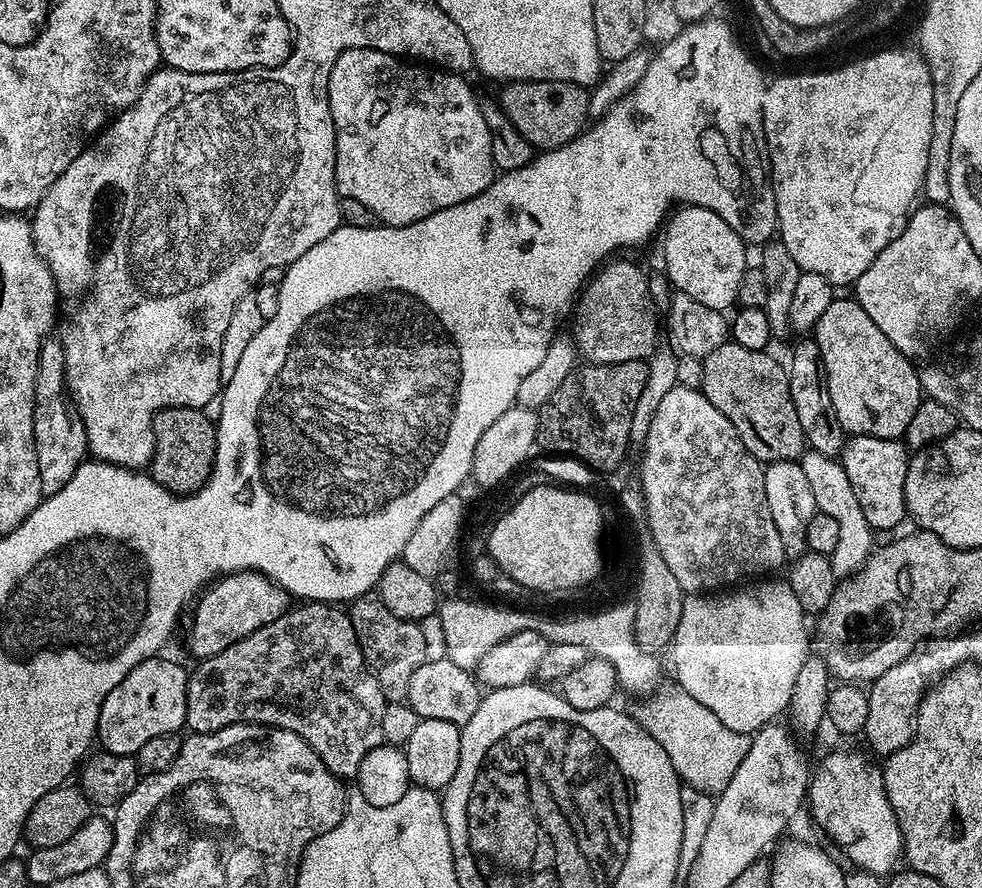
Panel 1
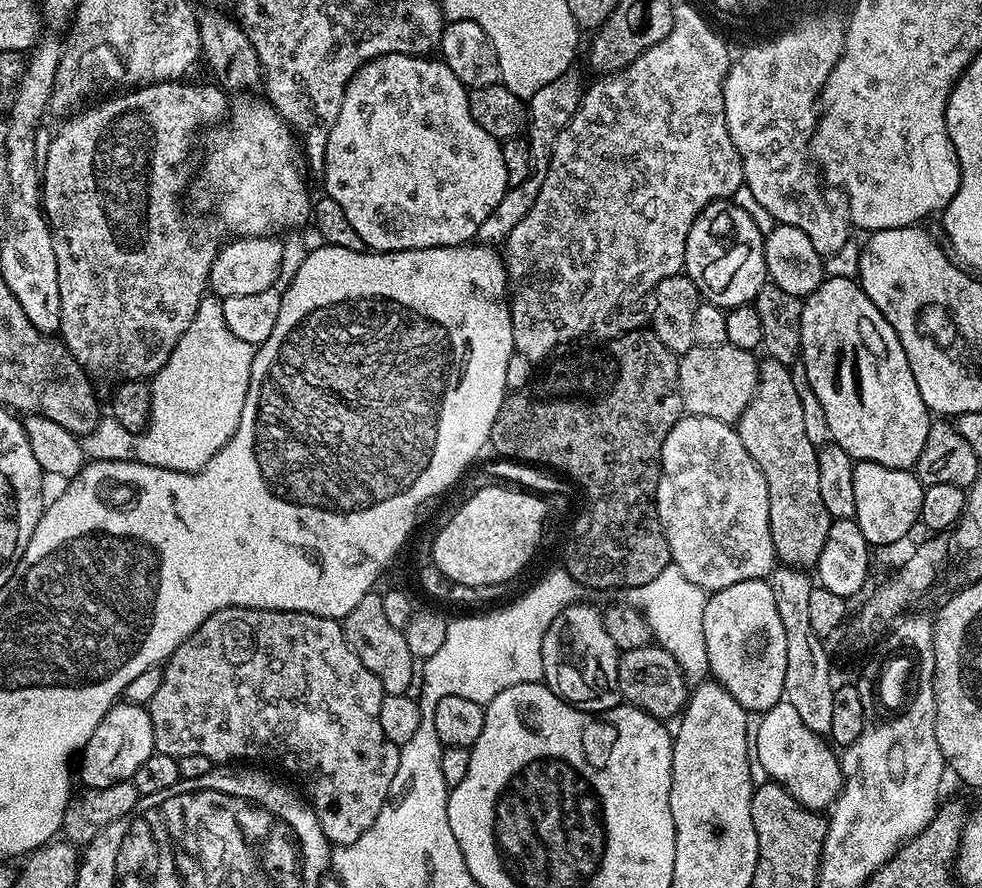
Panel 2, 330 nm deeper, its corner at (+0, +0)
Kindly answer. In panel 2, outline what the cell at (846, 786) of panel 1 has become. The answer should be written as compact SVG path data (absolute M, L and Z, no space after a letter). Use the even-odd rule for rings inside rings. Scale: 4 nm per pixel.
M785 700L761 715L758 732L754 737L754 756L765 775L783 785L798 803L819 812L829 809L835 803L844 782L839 757L832 752L834 750L829 743L823 740L802 722L798 710Z

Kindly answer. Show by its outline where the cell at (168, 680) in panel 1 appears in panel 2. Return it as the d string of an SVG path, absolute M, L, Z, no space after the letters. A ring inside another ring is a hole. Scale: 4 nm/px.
M117 702L102 718L102 722L98 722L94 734L90 734L86 746L79 753L79 783L85 788L105 788L131 780L134 770L138 770L138 766L142 766L142 762L146 762L146 758L150 758L155 751L154 726L150 722L147 707Z

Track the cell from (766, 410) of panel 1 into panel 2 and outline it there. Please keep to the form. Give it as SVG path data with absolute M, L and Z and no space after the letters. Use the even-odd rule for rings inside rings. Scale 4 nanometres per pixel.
M767 358L761 359L759 365L758 386L734 427L742 438L742 446L746 446L750 458L754 458L766 478L766 490L770 498L770 538L774 542L777 561L797 570L812 570L822 554L822 546L826 546L826 534L830 534L833 522L832 515L822 502L818 486L818 445L810 442L806 434L802 402L798 398L798 390L794 390L791 367Z

